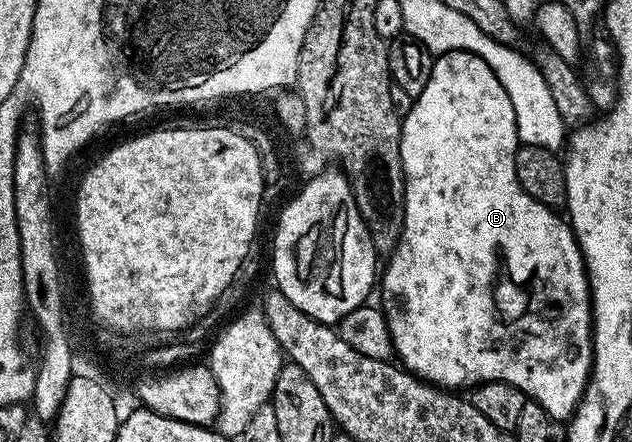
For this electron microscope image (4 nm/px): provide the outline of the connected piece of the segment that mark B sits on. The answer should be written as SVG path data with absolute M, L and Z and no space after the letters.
M449 50L447 54L439 55L432 63L432 75L426 84L426 88L422 88L420 95L413 101L410 112L403 115L400 124L402 172L404 173L404 227L402 228L399 244L396 245L396 249L392 251L387 259L387 262L389 261L388 267L385 270L383 267L382 277L378 282L378 294L380 290L380 298L384 301L382 303L384 320L388 324L388 331L392 337L392 349L395 357L398 359L399 365L407 370L408 373L414 374L418 378L423 378L425 382L441 388L460 388L456 386L471 388L481 382L514 384L529 399L540 404L552 420L558 420L558 418L568 420L576 413L576 408L584 395L584 389L588 387L588 380L592 376L592 289L588 287L588 270L584 267L584 253L580 251L576 233L572 230L571 225L557 211L551 210L549 206L543 206L538 200L530 197L518 184L518 176L514 172L514 156L516 155L517 145L514 104L510 104L510 96L506 96L506 88L502 88L498 76L494 76L494 72L488 67L486 60L482 60L477 54L471 54L469 50Z

